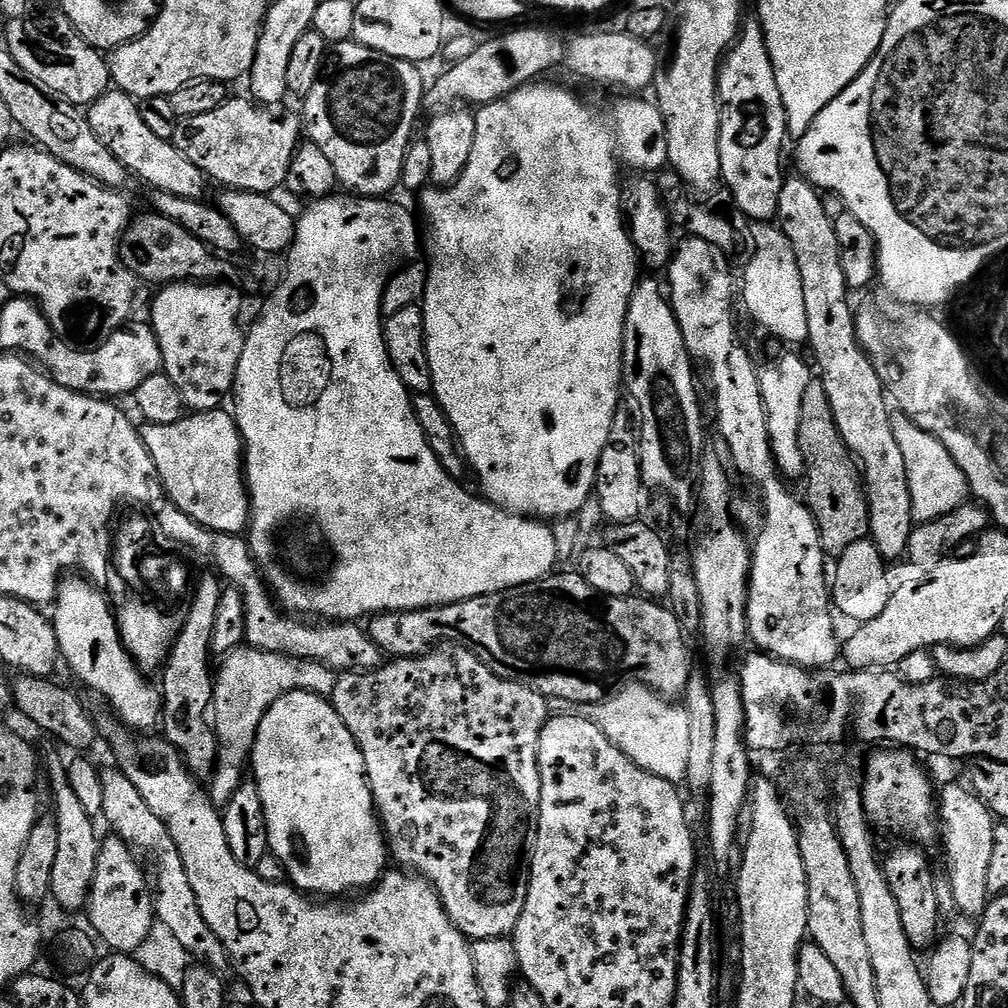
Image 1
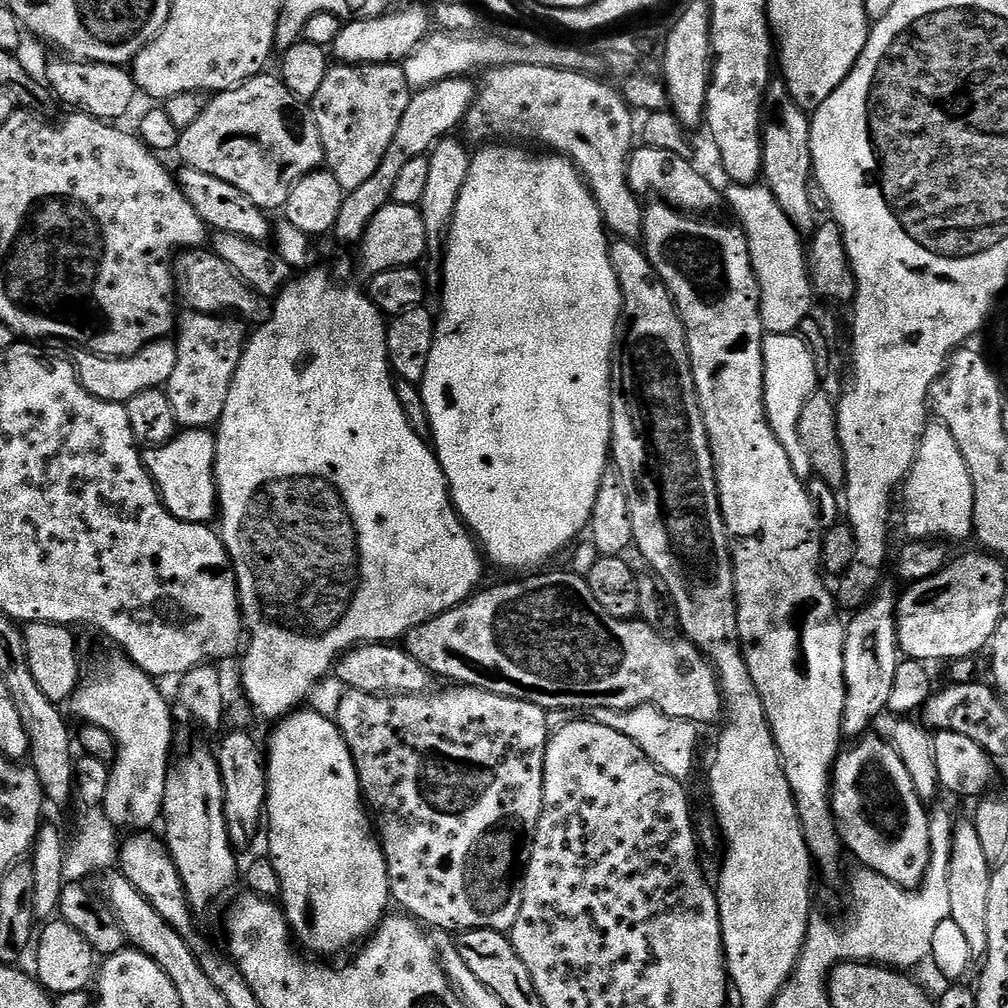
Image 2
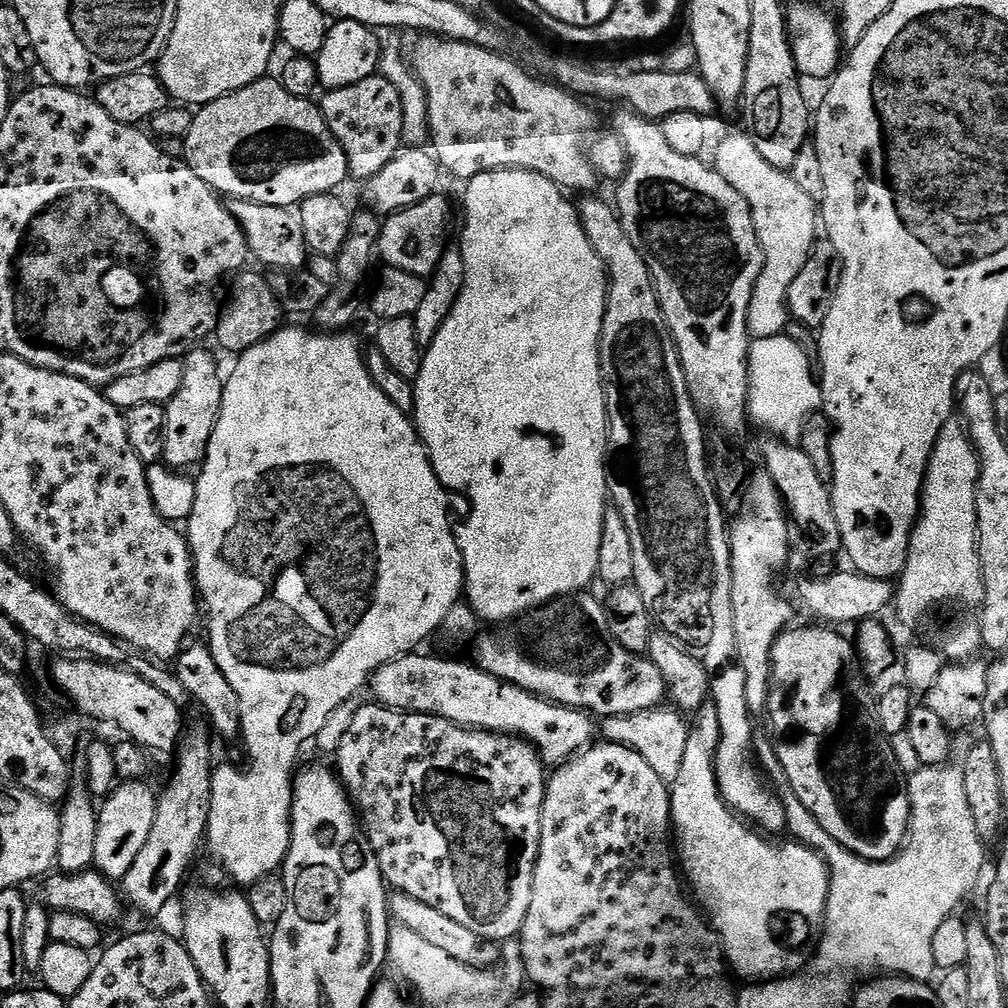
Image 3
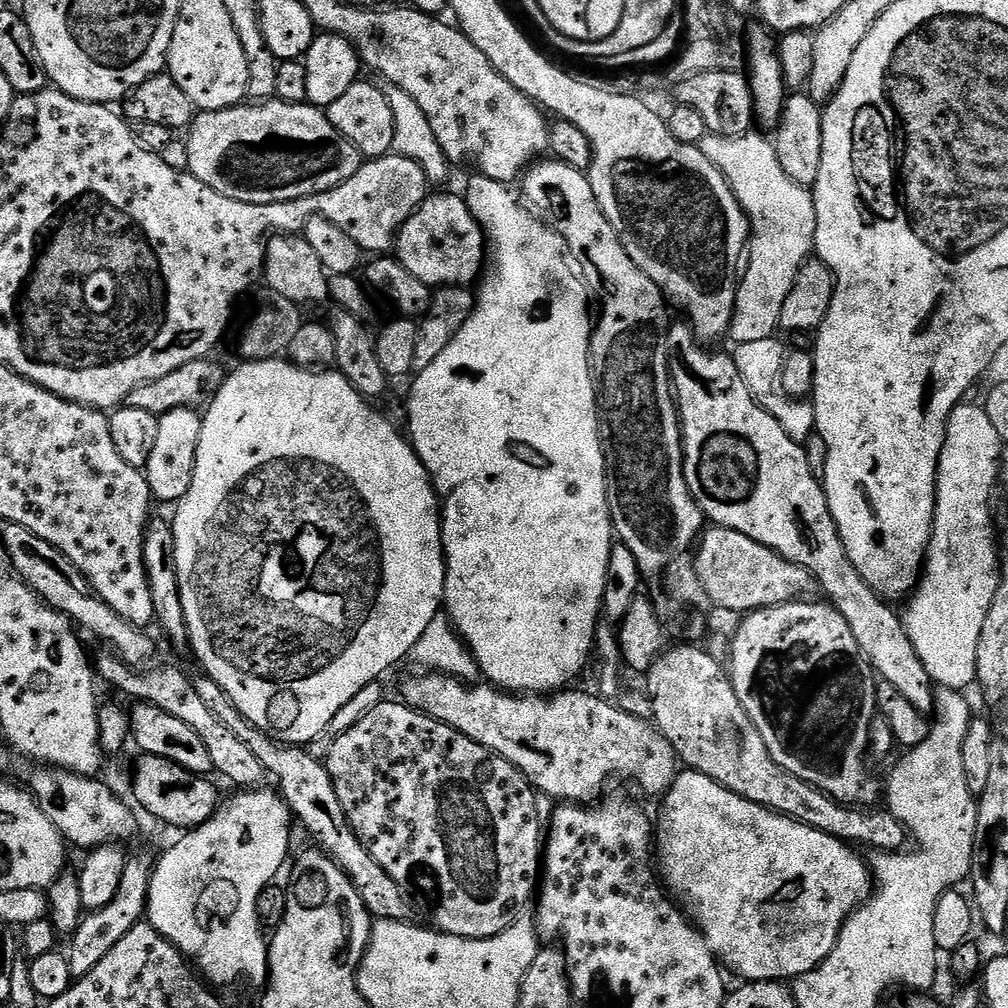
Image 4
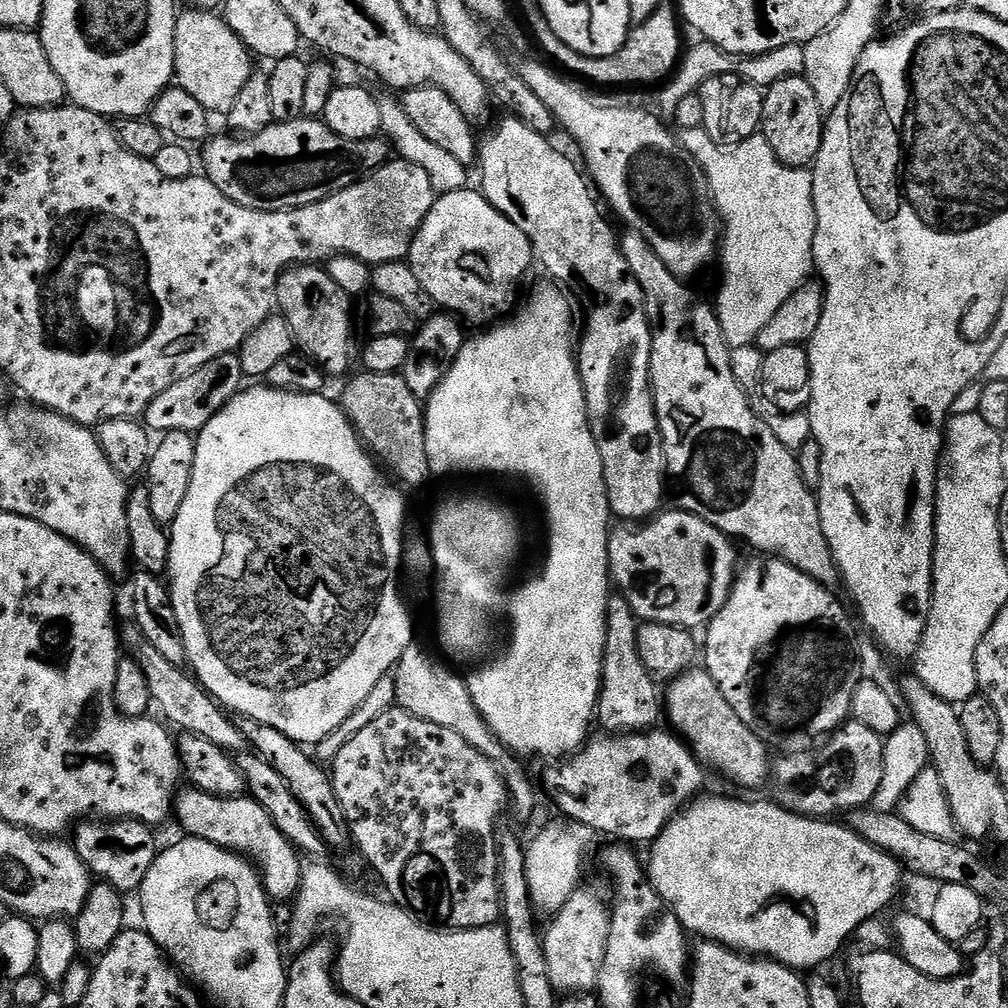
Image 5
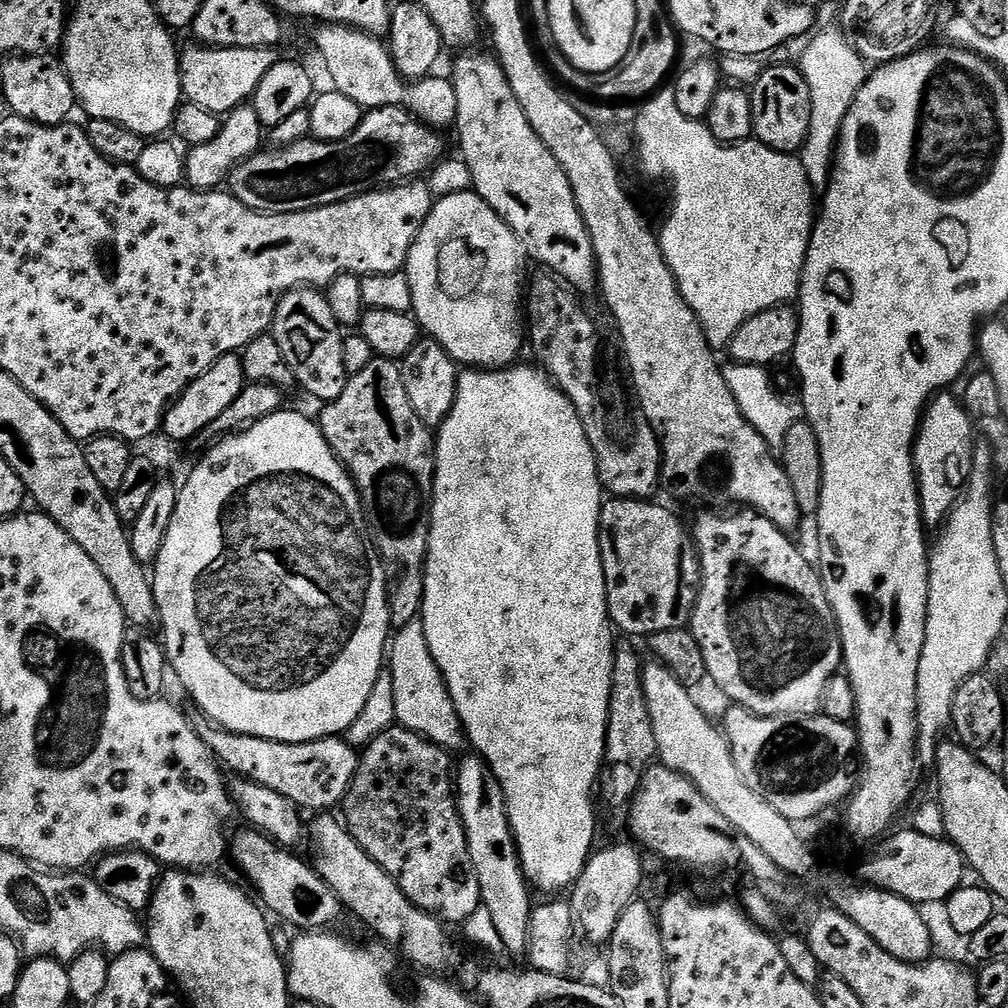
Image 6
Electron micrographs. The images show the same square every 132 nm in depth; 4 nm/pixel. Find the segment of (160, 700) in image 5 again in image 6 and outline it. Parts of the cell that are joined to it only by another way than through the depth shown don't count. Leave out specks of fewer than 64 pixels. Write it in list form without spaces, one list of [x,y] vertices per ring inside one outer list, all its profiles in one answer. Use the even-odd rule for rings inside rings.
[[[196,710],[193,713],[190,716],[192,729],[232,776],[241,776],[250,782],[258,782],[258,786],[267,786],[269,790],[282,794],[282,798],[290,798],[290,802],[308,814],[324,814],[332,810],[335,804],[336,807],[343,805],[344,796],[356,773],[358,759],[357,749],[349,745],[346,739],[327,736],[321,740],[287,744],[231,732],[213,724],[203,712]]]

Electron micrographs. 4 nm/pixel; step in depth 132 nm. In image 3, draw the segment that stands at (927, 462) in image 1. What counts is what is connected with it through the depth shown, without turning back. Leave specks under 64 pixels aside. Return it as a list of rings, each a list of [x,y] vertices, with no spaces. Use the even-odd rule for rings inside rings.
[[[953,418],[942,426],[942,430],[936,439],[936,445],[932,451],[932,457],[928,463],[928,471],[924,474],[924,491],[920,493],[920,514],[916,518],[916,524],[912,528],[912,537],[908,547],[908,557],[904,571],[898,577],[898,587],[894,592],[894,608],[900,611],[900,616],[904,620],[916,620],[919,616],[927,614],[931,608],[936,608],[939,604],[973,604],[979,605],[984,598],[984,579],[980,573],[980,543],[976,535],[978,534],[978,510],[976,509],[976,484],[980,480],[980,459],[976,453],[976,447],[972,445],[972,437],[968,435],[967,427],[960,418]]]

